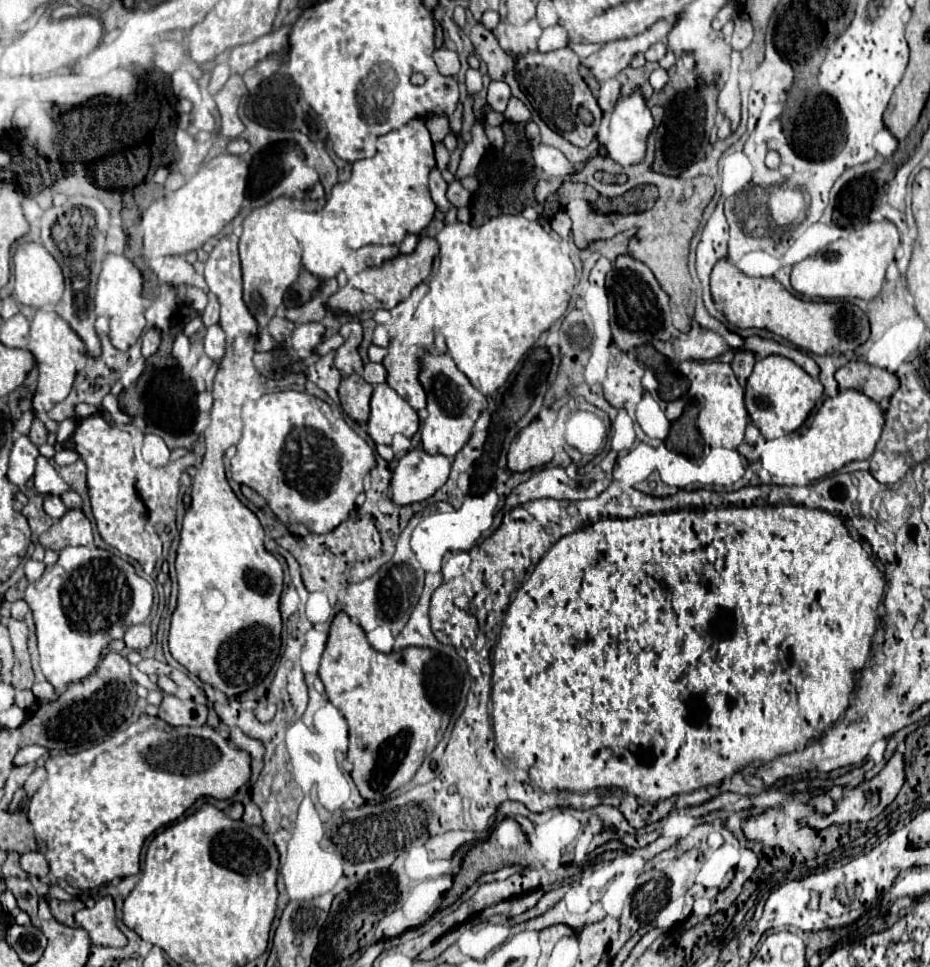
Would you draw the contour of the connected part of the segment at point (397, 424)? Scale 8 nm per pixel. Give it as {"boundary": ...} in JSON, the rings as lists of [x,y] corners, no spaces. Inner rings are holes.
{"boundary":[[[388,383],[374,387],[368,419],[368,435],[374,443],[390,445],[396,433],[412,437],[418,427],[416,411]]]}

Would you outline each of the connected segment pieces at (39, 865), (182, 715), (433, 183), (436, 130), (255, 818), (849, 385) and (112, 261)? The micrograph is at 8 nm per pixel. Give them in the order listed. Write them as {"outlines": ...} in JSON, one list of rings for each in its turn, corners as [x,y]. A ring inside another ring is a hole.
{"outlines":[[[[26,853],[20,859],[20,866],[26,872],[48,872],[48,863],[42,853]],[[47,866],[47,867],[43,867]]],[[[164,695],[162,703],[158,707],[158,717],[174,727],[178,727],[178,725],[190,725],[190,727],[204,725],[206,715],[208,715],[206,705],[198,705],[194,701],[182,701],[174,695]]],[[[434,167],[432,171],[430,171],[430,181],[428,181],[428,189],[430,189],[430,197],[432,197],[432,201],[434,201],[434,205],[436,205],[436,209],[438,211],[442,211],[442,213],[446,213],[452,205],[450,205],[450,201],[446,199],[446,181],[442,179],[442,175],[440,175],[440,171]]],[[[440,115],[440,119],[430,119],[426,123],[426,129],[430,131],[430,137],[434,143],[442,141],[448,133],[450,133],[450,127],[448,127],[448,117],[446,115]]],[[[250,801],[244,805],[244,815],[242,815],[242,821],[248,823],[248,825],[262,825],[262,817],[260,817],[260,809]]],[[[864,359],[848,361],[846,365],[838,367],[834,373],[840,389],[856,389],[868,395],[874,401],[882,401],[894,395],[894,391],[900,387],[900,381],[894,373],[882,369],[882,367],[870,367]]],[[[108,253],[102,261],[102,271],[98,275],[98,285],[96,285],[96,315],[106,315],[110,317],[110,341],[116,349],[128,349],[134,345],[146,325],[144,319],[144,309],[146,309],[146,299],[140,295],[142,291],[142,275],[134,267],[132,261],[128,261],[124,255],[114,255]]]]}

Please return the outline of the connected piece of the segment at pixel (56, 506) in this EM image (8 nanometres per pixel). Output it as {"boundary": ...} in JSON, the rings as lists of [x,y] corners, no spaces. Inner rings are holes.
{"boundary":[[[46,495],[46,497],[44,497],[44,511],[46,511],[54,521],[58,521],[58,519],[66,513],[66,507],[64,507],[64,503],[62,503],[60,497]]]}

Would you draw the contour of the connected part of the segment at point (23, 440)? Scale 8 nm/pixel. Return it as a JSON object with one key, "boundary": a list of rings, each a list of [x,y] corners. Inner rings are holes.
{"boundary":[[[20,435],[14,441],[12,453],[10,453],[10,467],[8,467],[8,479],[22,487],[32,475],[36,467],[36,457],[38,457],[38,447],[32,445],[32,441],[24,435]]]}

